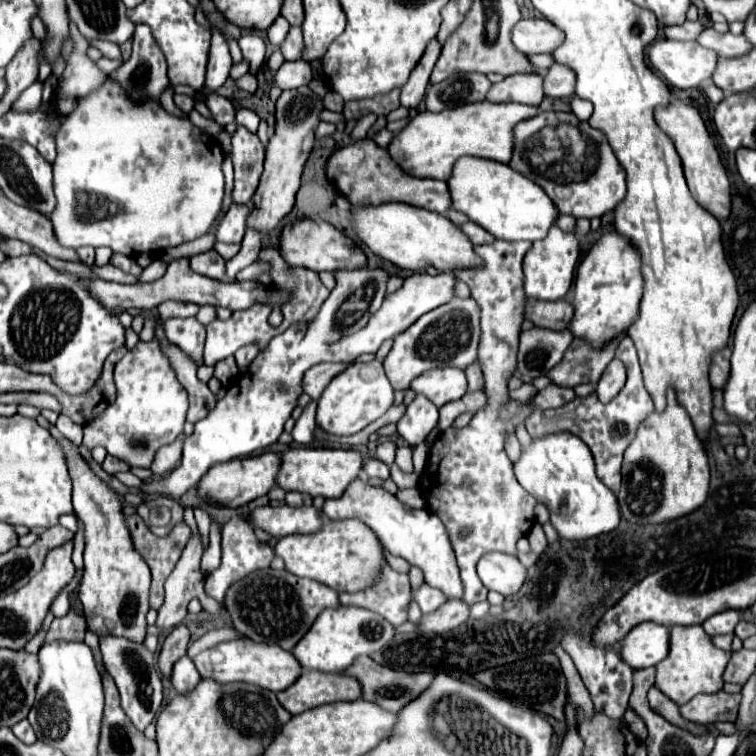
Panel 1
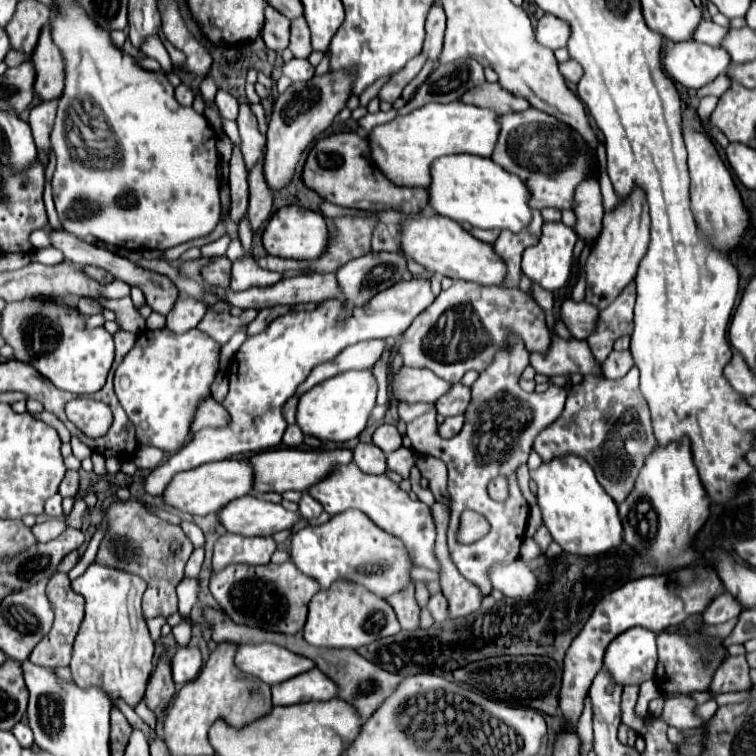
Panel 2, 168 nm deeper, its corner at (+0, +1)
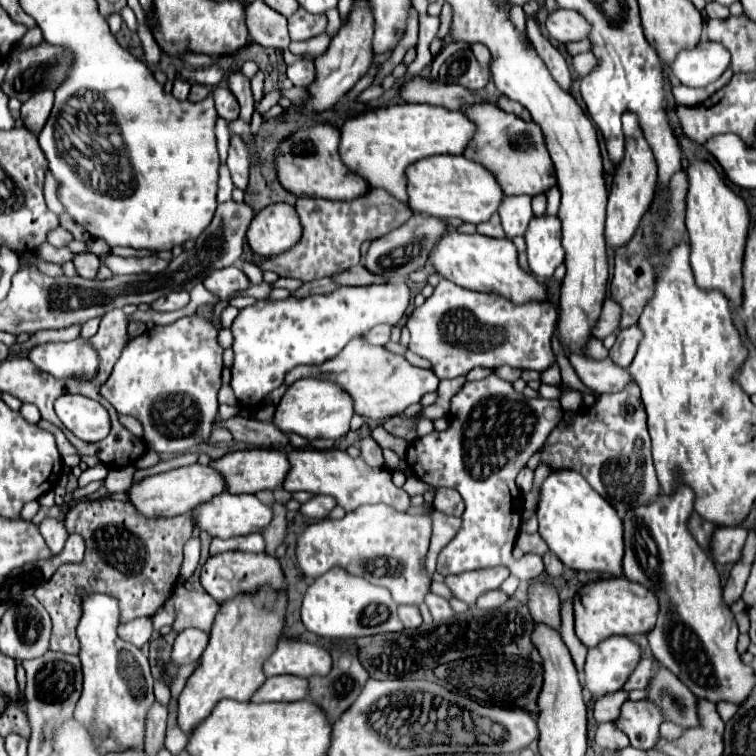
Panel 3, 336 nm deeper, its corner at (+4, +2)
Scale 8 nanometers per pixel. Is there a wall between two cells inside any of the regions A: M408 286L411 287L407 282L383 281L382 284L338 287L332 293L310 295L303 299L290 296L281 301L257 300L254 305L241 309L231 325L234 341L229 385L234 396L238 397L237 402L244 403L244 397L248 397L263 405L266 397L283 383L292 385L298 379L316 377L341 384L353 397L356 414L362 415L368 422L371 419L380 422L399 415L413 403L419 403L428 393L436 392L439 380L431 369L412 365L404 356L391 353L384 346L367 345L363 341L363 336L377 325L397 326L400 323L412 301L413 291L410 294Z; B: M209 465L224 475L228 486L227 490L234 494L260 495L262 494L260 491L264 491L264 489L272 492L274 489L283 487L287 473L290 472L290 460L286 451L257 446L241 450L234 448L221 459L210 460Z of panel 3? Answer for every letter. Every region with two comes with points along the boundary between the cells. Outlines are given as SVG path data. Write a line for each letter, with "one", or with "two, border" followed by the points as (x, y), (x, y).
A: two, border (362, 336), (355, 336), (334, 356), (319, 364), (295, 366), (284, 377), (285, 382)
B: one

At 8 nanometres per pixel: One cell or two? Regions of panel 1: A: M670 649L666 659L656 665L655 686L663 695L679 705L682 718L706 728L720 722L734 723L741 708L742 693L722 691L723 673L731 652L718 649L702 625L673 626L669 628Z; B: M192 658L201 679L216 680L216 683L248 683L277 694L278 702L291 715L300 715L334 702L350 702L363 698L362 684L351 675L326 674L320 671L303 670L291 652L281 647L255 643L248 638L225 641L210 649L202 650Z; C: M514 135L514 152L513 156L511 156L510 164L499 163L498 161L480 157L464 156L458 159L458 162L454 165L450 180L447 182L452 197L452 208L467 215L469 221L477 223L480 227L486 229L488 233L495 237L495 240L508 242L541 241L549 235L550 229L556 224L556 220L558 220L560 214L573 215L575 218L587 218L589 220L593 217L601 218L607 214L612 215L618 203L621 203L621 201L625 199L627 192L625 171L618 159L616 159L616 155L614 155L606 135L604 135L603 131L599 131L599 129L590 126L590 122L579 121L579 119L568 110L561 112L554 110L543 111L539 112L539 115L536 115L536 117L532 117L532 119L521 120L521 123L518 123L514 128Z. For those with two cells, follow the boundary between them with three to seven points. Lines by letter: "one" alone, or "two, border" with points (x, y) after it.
A: two, border (721, 690), (696, 694), (685, 703), (679, 705)
B: two, border (303, 670), (288, 686), (277, 694)
C: two, border (508, 164), (528, 178), (531, 178), (561, 213)

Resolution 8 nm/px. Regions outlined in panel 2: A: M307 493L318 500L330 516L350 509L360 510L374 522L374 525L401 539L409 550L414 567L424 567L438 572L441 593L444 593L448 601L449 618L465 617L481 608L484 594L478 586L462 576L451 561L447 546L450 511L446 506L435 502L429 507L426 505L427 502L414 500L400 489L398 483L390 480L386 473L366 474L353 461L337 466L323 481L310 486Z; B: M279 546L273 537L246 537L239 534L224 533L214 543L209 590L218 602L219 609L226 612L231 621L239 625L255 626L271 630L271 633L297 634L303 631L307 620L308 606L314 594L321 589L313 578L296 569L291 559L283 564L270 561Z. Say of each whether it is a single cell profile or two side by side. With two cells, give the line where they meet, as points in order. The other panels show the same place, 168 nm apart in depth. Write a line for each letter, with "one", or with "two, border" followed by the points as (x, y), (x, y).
A: two, border (430, 507), (436, 530), (434, 554), (440, 566), (438, 572)
B: two, border (270, 562), (262, 564), (229, 564), (222, 569), (213, 571)

